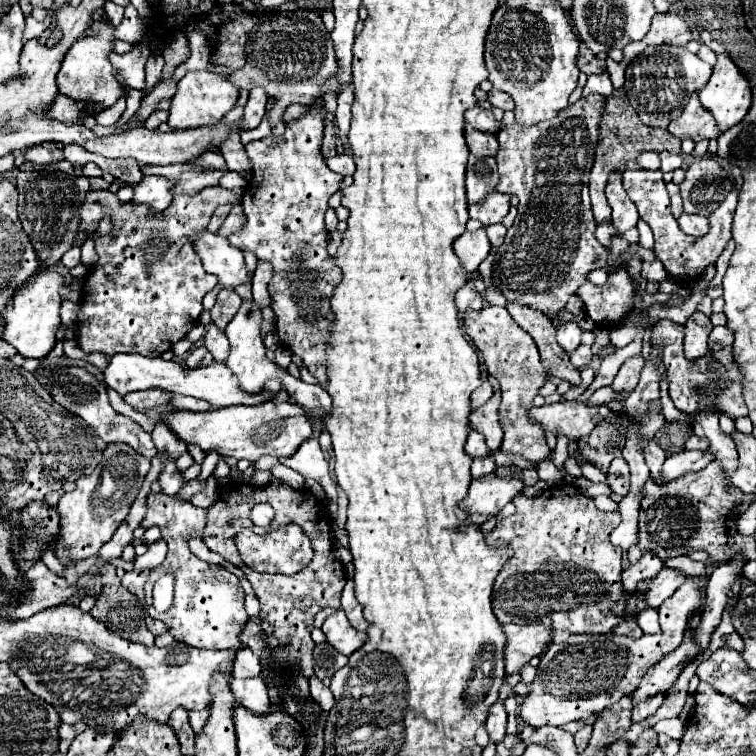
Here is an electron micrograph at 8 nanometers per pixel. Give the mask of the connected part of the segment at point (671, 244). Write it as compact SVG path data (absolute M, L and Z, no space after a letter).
M628 161L626 163L626 171L622 173L624 177L624 185L626 185L626 191L630 195L630 199L636 203L638 207L638 213L640 217L650 225L652 233L654 233L654 253L656 257L664 263L666 267L666 273L674 279L682 279L684 283L690 283L690 281L696 281L702 271L710 265L710 263L716 263L716 259L720 257L720 253L724 251L726 243L730 241L732 233L730 233L730 227L732 227L732 217L734 217L734 211L736 211L736 201L738 201L738 193L732 191L724 203L720 203L720 207L714 211L714 215L710 215L710 233L704 235L702 239L694 239L690 235L686 235L676 219L672 217L670 213L670 201L668 201L668 193L666 193L666 183L664 181L648 181L646 175L662 175L662 171L648 171L648 169L642 169L638 165L638 161Z

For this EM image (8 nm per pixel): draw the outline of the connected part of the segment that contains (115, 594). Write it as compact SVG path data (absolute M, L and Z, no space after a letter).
M110 563L104 565L104 567L100 569L100 575L102 575L102 593L98 595L96 605L92 607L90 615L92 615L94 619L98 619L100 623L106 623L106 627L108 627L110 631L114 631L116 635L122 635L122 639L128 639L128 641L134 641L134 643L142 643L142 645L146 645L146 647L152 647L152 645L154 645L154 635L148 631L148 627L146 627L146 623L144 623L146 611L144 611L144 607L140 605L138 597L132 595L132 593L120 583L114 565L110 565Z

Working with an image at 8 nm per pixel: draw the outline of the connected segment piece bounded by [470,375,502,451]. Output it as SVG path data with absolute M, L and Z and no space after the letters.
M488 376L488 381L492 385L494 393L486 405L474 409L470 413L470 423L476 431L480 431L486 437L486 443L492 451L500 449L502 443L502 427L499 421L498 408L501 402L500 386L496 378Z

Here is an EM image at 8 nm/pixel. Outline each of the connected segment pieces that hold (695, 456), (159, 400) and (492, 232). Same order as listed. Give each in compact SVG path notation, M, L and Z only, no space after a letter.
M682 449L678 453L668 455L668 459L664 463L664 469L662 469L662 475L664 475L666 481L674 481L674 479L678 479L678 477L682 477L686 473L700 471L712 459L714 459L714 455L712 455L710 449L706 449L706 451L688 451L688 449Z
M156 387L156 389L146 389L146 391L134 391L134 393L130 393L130 395L124 397L124 401L126 401L130 407L138 409L138 411L142 411L142 409L152 409L152 407L156 407L156 405L170 403L170 399L172 399L172 393L162 391L162 389L158 389L158 387Z
M498 223L498 225L488 225L488 227L486 227L486 233L488 233L490 243L492 243L494 247L500 247L502 241L504 241L504 235L506 235L506 227L504 227L502 223Z

